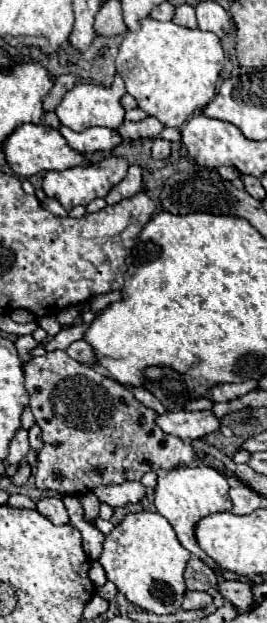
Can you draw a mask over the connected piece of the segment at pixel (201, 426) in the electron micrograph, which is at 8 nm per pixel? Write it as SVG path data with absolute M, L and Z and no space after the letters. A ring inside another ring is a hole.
M169 411L157 419L157 425L179 439L201 439L219 429L221 419L213 411Z

